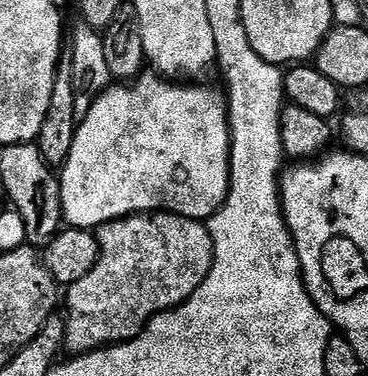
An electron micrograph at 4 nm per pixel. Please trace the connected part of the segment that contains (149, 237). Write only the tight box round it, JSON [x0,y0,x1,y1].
[64,213,214,355]

